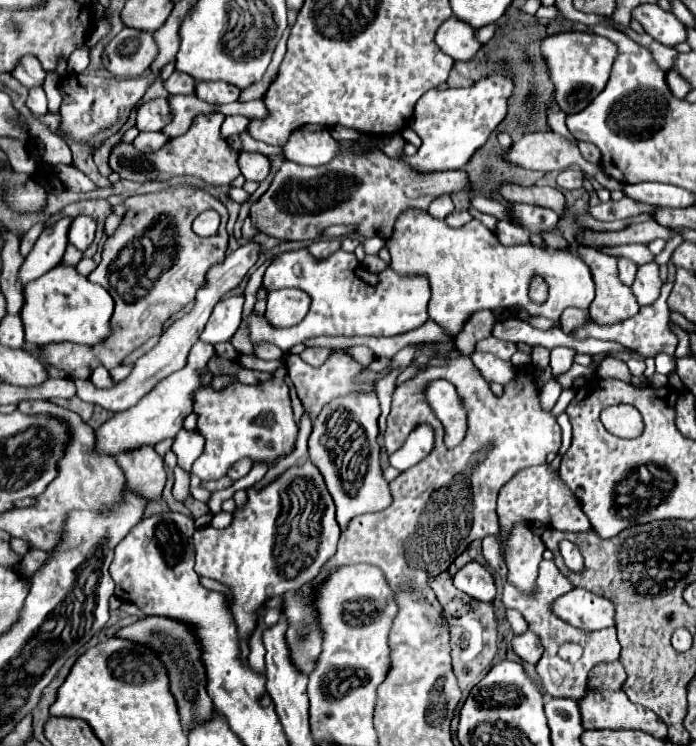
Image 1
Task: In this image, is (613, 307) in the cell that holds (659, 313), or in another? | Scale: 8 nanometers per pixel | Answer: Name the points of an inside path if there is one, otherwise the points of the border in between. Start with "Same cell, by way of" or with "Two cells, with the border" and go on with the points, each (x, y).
Two cells, with the border (591, 320), (601, 326), (615, 325), (637, 315), (641, 308)

